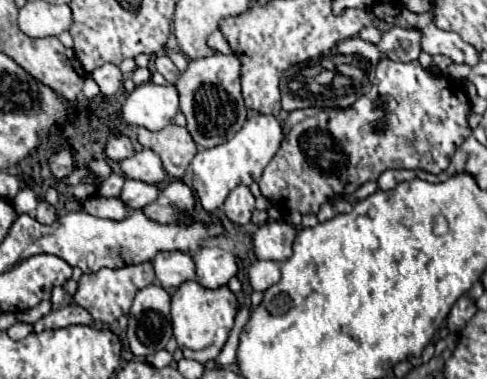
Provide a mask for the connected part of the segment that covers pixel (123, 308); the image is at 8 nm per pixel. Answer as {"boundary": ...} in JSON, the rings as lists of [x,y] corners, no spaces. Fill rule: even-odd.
{"boundary":[[[152,263],[142,265],[122,265],[122,269],[98,269],[98,273],[84,273],[78,279],[78,291],[72,295],[72,303],[84,307],[96,321],[96,325],[110,325],[120,315],[128,315],[136,289],[144,289],[154,283]]]}

